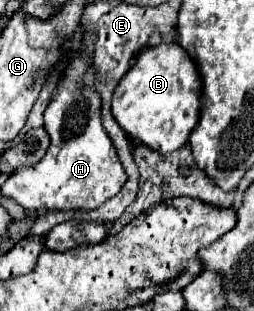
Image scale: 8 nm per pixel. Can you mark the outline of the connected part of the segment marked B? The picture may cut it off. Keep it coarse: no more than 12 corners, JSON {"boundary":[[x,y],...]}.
{"boundary":[[180,45],[146,47],[112,115],[158,153],[198,121],[196,65]]}

